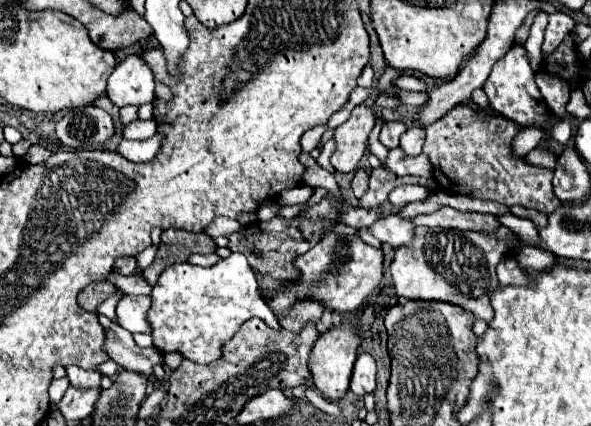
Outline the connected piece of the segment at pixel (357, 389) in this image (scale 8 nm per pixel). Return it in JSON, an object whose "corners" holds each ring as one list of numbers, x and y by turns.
{"corners":[[365,351,357,355,349,389,361,397,375,391,375,359]]}

